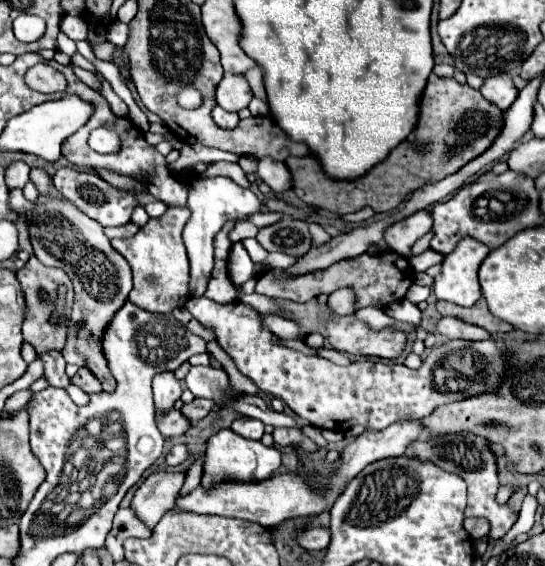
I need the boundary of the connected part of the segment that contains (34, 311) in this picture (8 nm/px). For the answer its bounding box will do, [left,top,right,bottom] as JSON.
[16,256,72,354]

